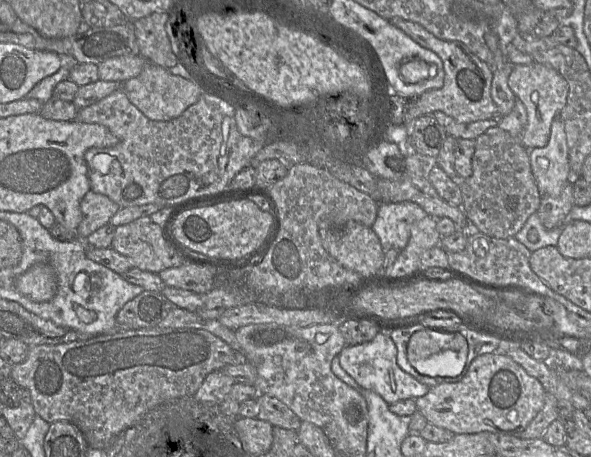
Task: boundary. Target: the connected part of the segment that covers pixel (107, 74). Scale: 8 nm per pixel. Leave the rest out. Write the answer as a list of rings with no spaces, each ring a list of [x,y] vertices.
[[[141,55],[109,58],[97,65],[99,80],[124,83],[138,76],[147,63]]]

